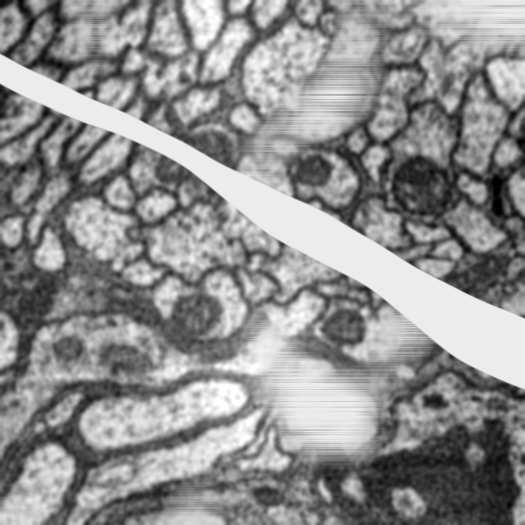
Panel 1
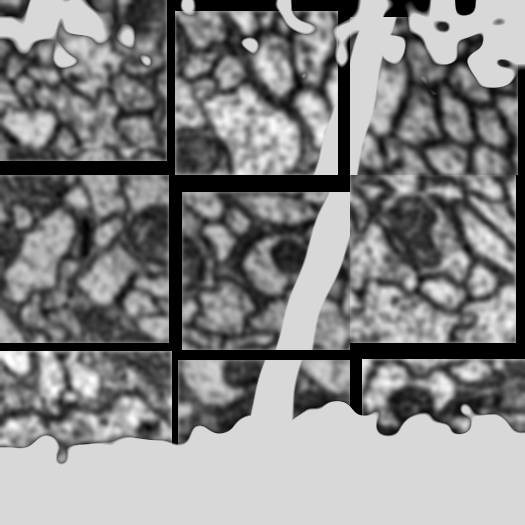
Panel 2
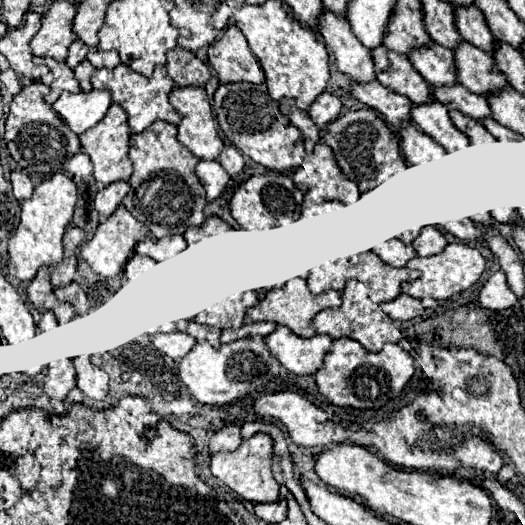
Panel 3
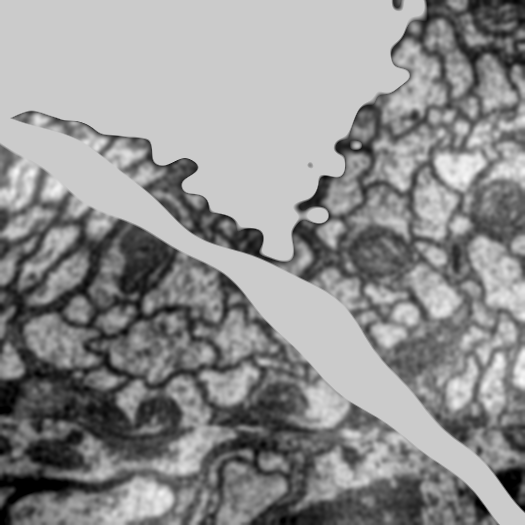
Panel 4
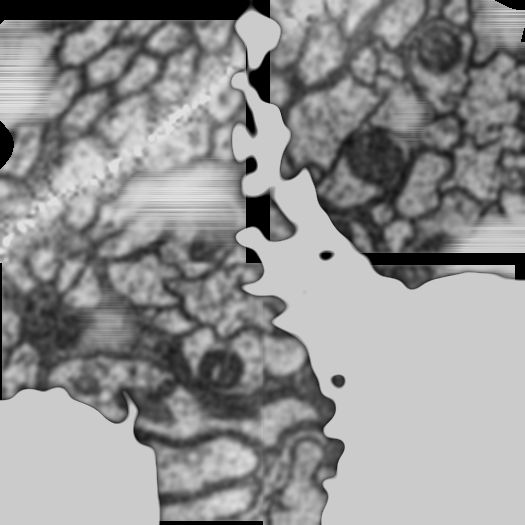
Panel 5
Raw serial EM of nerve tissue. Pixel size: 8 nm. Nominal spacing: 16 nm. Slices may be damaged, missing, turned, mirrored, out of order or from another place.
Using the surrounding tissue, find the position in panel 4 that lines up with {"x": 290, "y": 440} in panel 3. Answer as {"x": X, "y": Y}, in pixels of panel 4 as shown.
{"x": 204, "y": 470}

